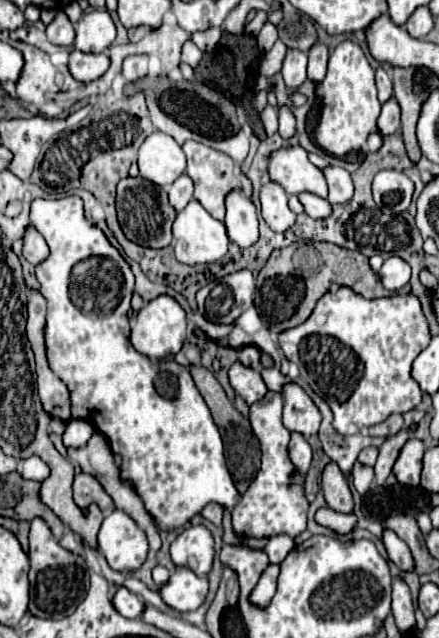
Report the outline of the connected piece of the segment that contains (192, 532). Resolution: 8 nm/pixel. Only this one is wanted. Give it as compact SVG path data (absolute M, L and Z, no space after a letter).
M205 526L185 528L169 548L175 566L187 566L197 576L207 576L213 568L215 544Z

